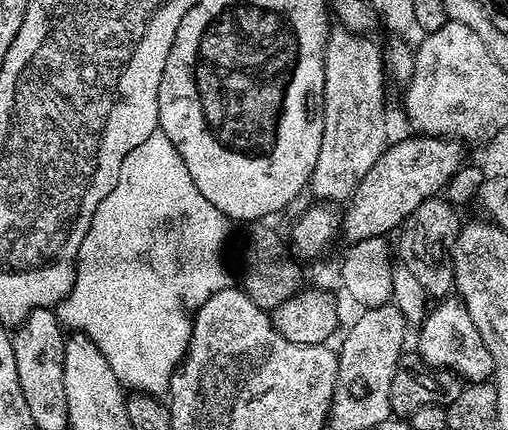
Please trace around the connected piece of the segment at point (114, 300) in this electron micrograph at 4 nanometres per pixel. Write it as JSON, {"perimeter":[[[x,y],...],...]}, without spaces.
{"perimeter":[[[157,130],[145,138],[119,165],[115,189],[99,201],[91,229],[83,237],[77,254],[75,285],[56,308],[62,328],[87,336],[107,357],[107,365],[126,388],[146,395],[164,396],[169,382],[189,347],[193,321],[190,309],[196,309],[215,293],[230,286],[225,268],[225,242],[229,239],[230,220],[191,181],[183,157],[164,133]]]}

